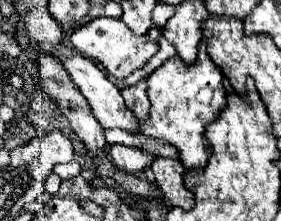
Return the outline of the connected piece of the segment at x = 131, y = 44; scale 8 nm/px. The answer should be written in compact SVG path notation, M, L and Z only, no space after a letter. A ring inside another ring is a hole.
M106 16L76 28L74 34L70 36L70 44L86 58L92 58L94 62L102 64L108 70L108 74L116 80L124 80L134 70L142 68L158 52L158 44L154 44L148 36L136 36L128 30L128 26L124 26L122 20L114 20Z

